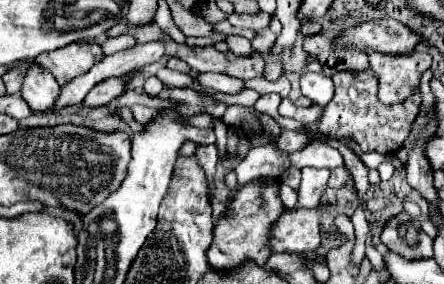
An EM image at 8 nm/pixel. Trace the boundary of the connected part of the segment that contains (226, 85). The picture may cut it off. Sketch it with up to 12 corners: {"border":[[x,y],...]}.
{"border":[[200,73],[203,87],[234,95],[242,80],[221,73]]}

